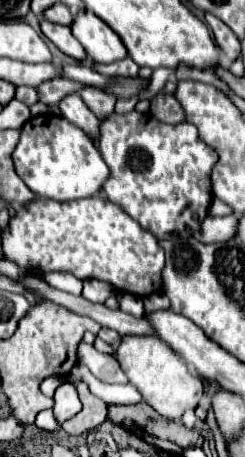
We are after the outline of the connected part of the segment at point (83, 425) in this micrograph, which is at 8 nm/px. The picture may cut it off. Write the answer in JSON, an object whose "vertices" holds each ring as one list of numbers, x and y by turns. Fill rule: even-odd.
{"vertices":[[83,382,77,384,77,392,83,402,83,410,79,414,75,414,73,418,69,418,65,424,61,424,61,428,73,436,81,436,81,434,91,432,93,428,103,424,107,418,107,404,101,398,93,396,89,392,87,384,83,384]]}

